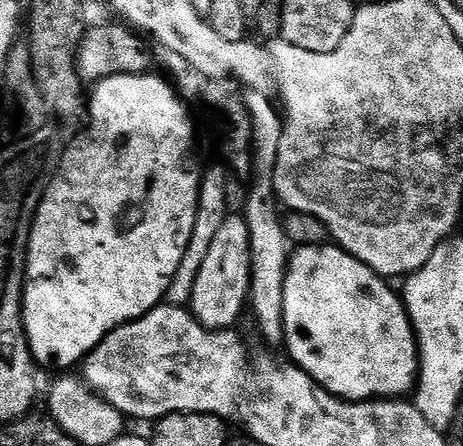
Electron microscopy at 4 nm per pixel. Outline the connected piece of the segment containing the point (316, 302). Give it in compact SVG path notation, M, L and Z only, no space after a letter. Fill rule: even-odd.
M336 243L302 245L288 260L282 291L283 348L291 360L327 393L345 401L400 399L413 392L418 380L418 346L404 302L380 274L351 257Z

